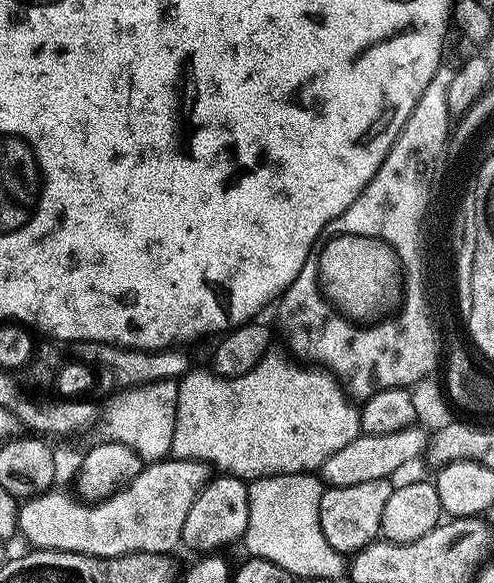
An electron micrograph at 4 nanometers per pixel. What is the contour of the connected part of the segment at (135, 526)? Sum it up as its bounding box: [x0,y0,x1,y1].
[17,456,208,558]

